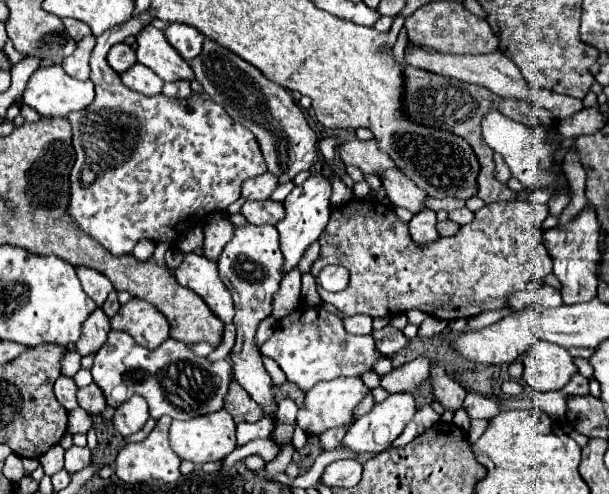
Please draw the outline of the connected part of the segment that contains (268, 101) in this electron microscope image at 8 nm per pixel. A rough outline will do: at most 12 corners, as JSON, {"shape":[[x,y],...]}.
{"shape":[[210,39],[196,81],[256,135],[280,183],[318,161],[290,93]]}

